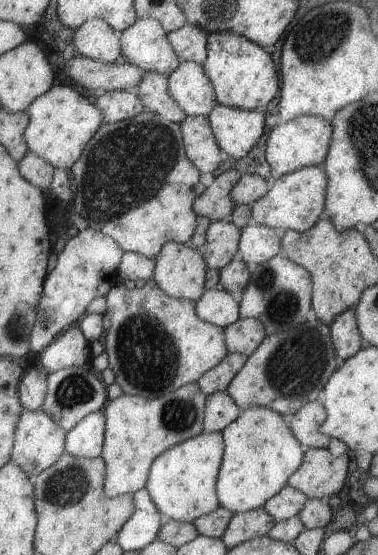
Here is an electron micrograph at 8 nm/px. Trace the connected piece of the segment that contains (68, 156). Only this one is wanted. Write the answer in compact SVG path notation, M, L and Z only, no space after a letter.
M52 84L50 89L30 102L25 113L29 120L23 136L28 152L41 157L55 169L67 172L98 126L104 123L102 112L95 104L87 101L86 97L82 97L70 85Z

